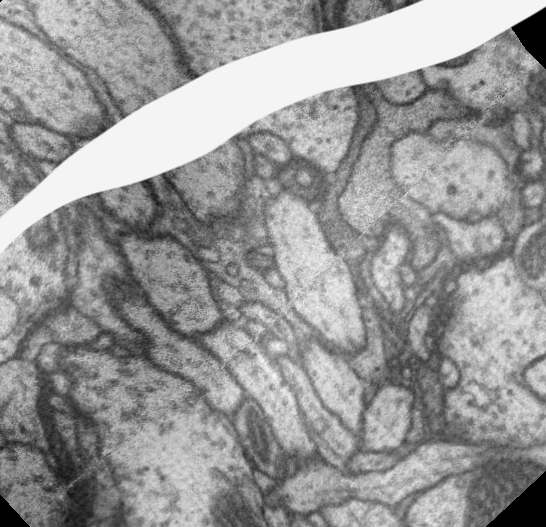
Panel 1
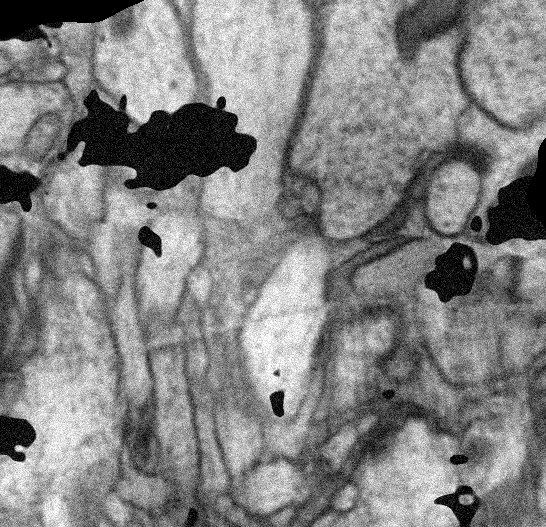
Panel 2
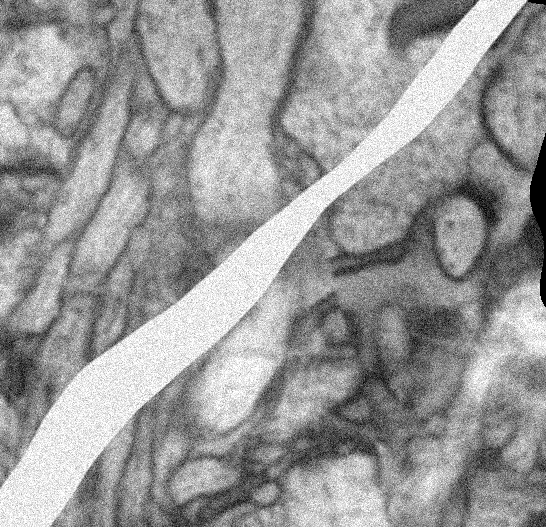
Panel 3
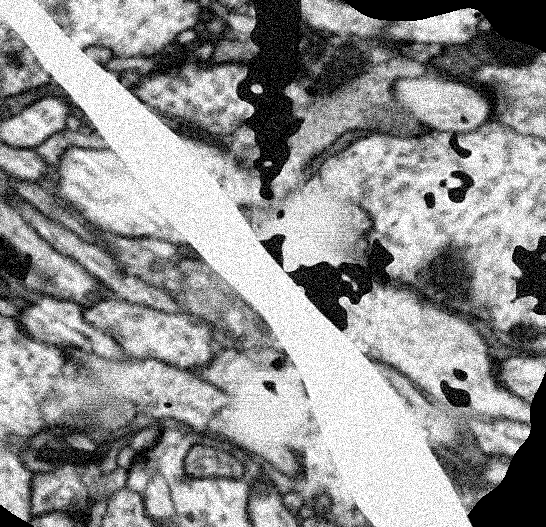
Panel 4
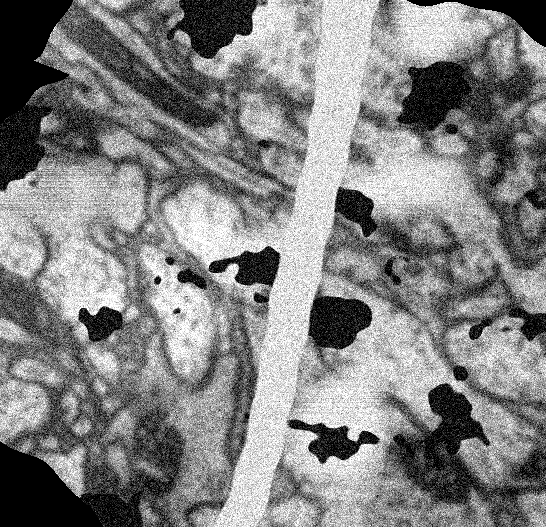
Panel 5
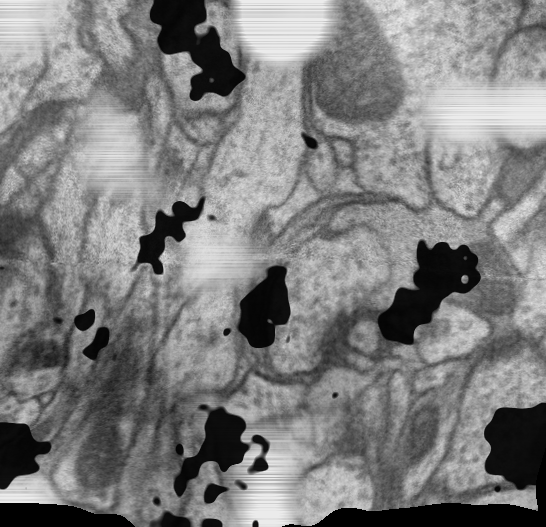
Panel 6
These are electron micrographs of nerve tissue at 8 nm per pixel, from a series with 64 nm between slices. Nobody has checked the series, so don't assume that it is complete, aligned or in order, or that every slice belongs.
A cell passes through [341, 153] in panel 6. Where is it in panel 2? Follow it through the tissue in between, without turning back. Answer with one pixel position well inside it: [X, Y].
[309, 196]

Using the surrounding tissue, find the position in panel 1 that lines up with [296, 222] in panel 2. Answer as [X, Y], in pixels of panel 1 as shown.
[284, 177]

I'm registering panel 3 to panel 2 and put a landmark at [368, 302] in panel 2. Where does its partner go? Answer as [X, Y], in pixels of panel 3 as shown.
[331, 352]

